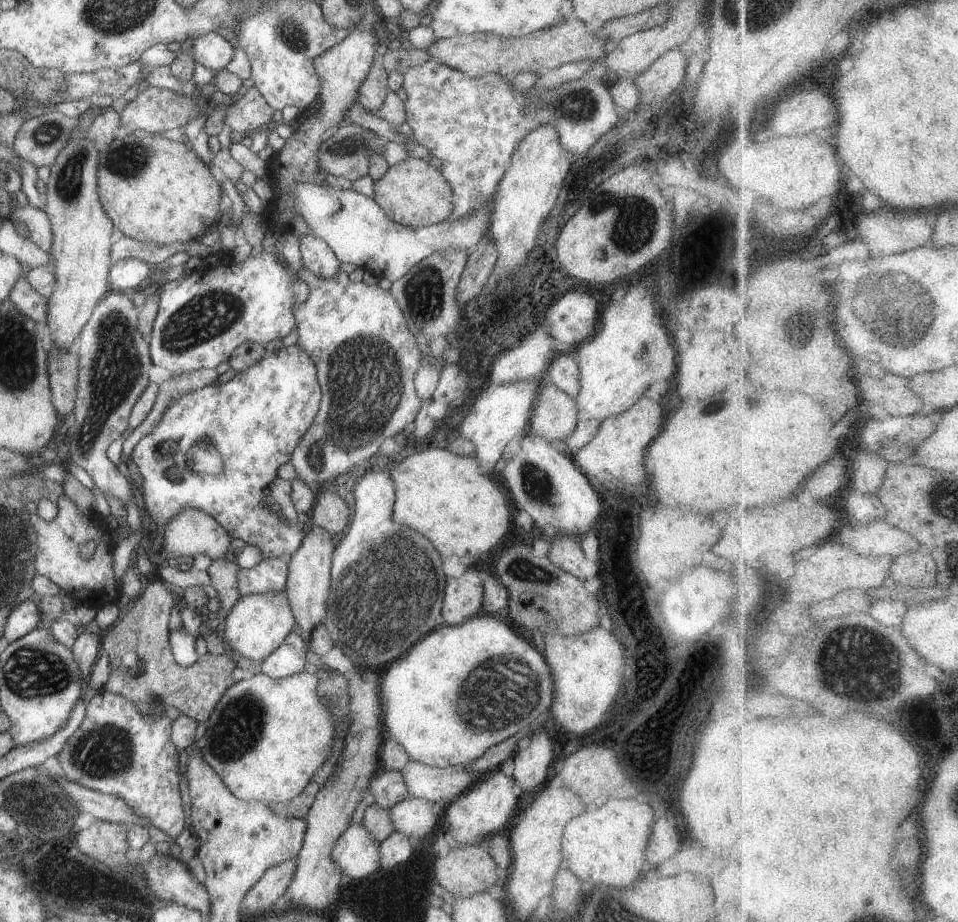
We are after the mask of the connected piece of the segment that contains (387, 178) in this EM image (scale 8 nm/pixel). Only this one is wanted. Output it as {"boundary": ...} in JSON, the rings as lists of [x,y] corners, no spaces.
{"boundary":[[[409,157],[403,162],[389,166],[382,178],[374,181],[374,201],[382,208],[382,211],[397,224],[408,227],[430,227],[445,222],[452,213],[452,190],[444,179],[442,172],[430,166],[427,160]]]}

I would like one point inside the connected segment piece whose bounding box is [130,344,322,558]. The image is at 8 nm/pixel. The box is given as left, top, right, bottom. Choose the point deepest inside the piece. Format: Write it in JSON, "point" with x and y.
{"point":[216,449]}

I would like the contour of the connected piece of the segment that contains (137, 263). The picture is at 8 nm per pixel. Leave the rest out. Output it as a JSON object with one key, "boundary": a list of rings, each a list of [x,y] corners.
{"boundary":[[[125,258],[112,264],[109,271],[109,284],[113,291],[138,290],[146,285],[152,274],[152,267],[135,258]]]}

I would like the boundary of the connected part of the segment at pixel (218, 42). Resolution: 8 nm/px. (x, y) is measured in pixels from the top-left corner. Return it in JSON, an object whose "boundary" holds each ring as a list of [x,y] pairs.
{"boundary":[[[213,31],[194,39],[191,51],[195,63],[217,72],[226,68],[235,52],[228,40]]]}

